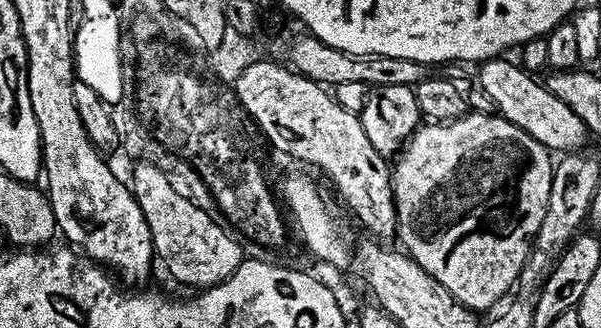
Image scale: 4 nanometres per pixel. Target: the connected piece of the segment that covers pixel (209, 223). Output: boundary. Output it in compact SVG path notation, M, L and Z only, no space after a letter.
M137 162L133 167L132 179L130 178L132 196L142 209L142 217L146 217L146 225L150 225L150 237L155 258L159 262L161 259L165 269L178 282L185 283L188 287L203 289L213 287L224 279L228 279L230 273L234 273L234 269L238 269L238 265L246 258L246 252L240 248L241 240L223 222L216 223L217 216L204 211L201 204L197 203L195 199L187 199L178 193L178 189L174 185L170 185L167 172L148 163Z

